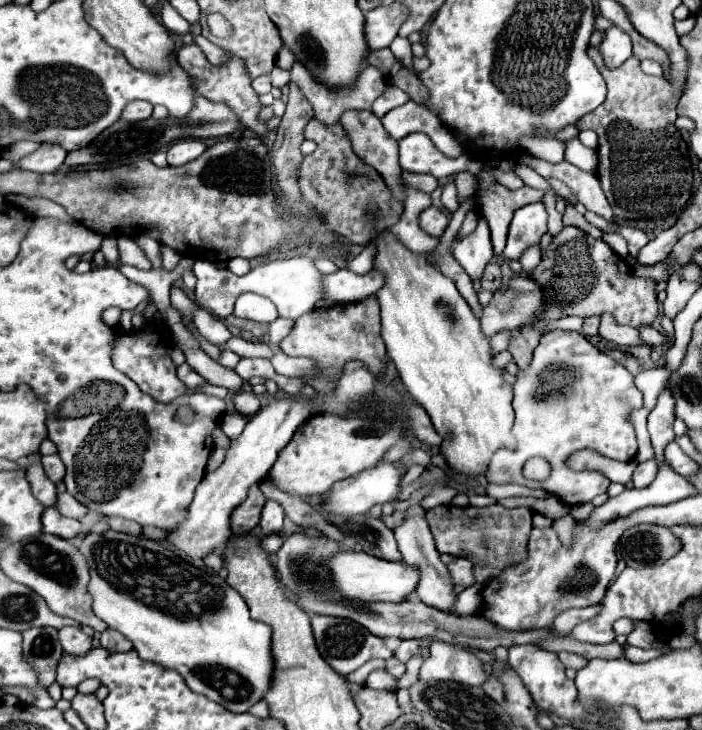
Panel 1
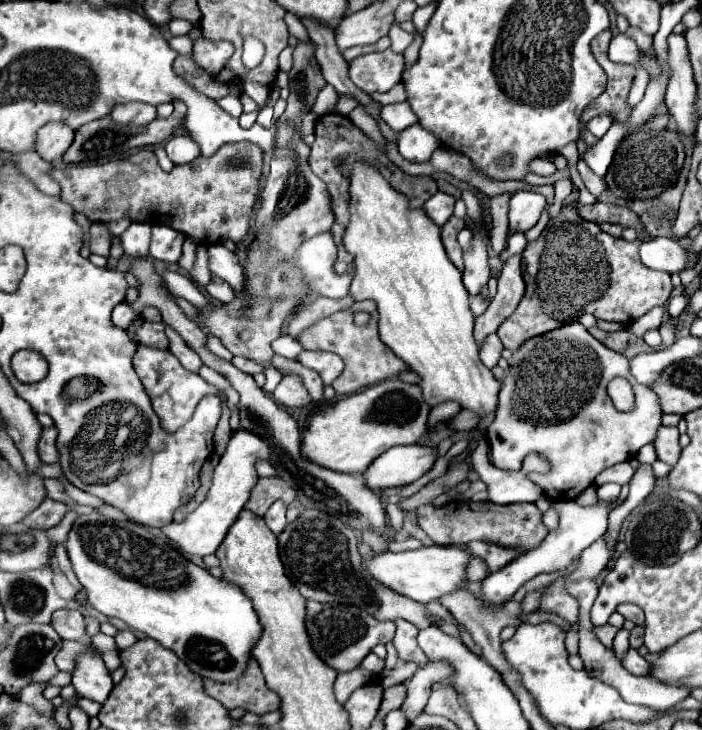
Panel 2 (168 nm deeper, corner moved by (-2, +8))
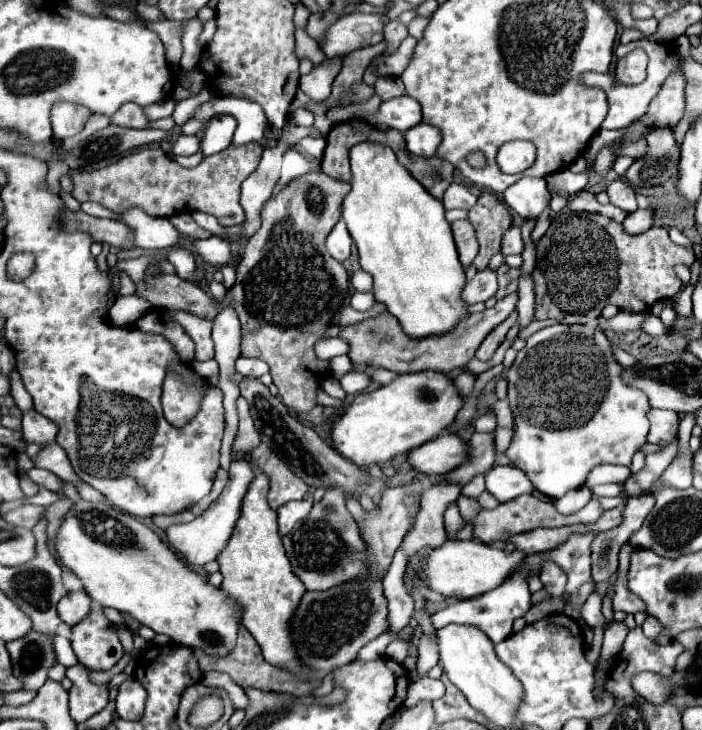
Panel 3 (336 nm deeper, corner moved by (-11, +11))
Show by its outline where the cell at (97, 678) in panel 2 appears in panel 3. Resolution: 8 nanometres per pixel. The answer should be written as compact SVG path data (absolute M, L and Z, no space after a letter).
M93 605L91 613L71 627L69 641L79 663L93 671L107 671L123 657L117 629L105 619L99 605Z

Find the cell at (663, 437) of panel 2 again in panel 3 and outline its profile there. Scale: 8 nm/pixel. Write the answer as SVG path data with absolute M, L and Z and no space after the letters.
M651 409L651 413L647 413L647 417L651 421L647 441L653 445L667 445L675 437L679 415L675 411L667 411L667 409Z

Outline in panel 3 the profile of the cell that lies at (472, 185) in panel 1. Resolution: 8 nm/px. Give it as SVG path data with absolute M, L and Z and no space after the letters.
M481 193L475 207L469 211L469 221L479 235L479 253L473 259L473 267L485 269L489 259L501 249L501 235L511 227L513 217L509 209L493 195Z

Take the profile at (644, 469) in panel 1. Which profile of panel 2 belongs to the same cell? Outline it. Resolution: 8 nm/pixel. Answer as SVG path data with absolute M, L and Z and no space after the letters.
M640 464L640 466L636 468L632 480L630 480L630 494L628 494L628 498L626 498L618 508L614 508L614 510L610 512L610 528L608 528L610 536L608 536L608 538L612 538L612 540L608 540L608 544L612 546L612 556L607 564L608 570L612 570L615 565L613 556L618 543L620 526L622 526L624 518L626 518L638 504L642 504L642 502L648 498L648 494L654 490L654 484L656 484L656 474L654 474L652 466L650 466L650 464Z

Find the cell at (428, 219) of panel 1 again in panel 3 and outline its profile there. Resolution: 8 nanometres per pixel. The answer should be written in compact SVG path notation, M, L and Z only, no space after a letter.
M453 183L447 191L445 191L445 197L443 197L443 205L445 209L471 209L475 205L477 197L465 187L465 185L459 185L459 183Z

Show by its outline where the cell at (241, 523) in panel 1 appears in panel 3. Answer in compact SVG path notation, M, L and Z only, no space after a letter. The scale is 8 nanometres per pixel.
M261 443L251 453L259 469L265 471L271 479L271 489L267 497L271 509L277 509L289 501L299 501L307 497L307 483L295 477L295 473L291 473L287 465L267 445Z

